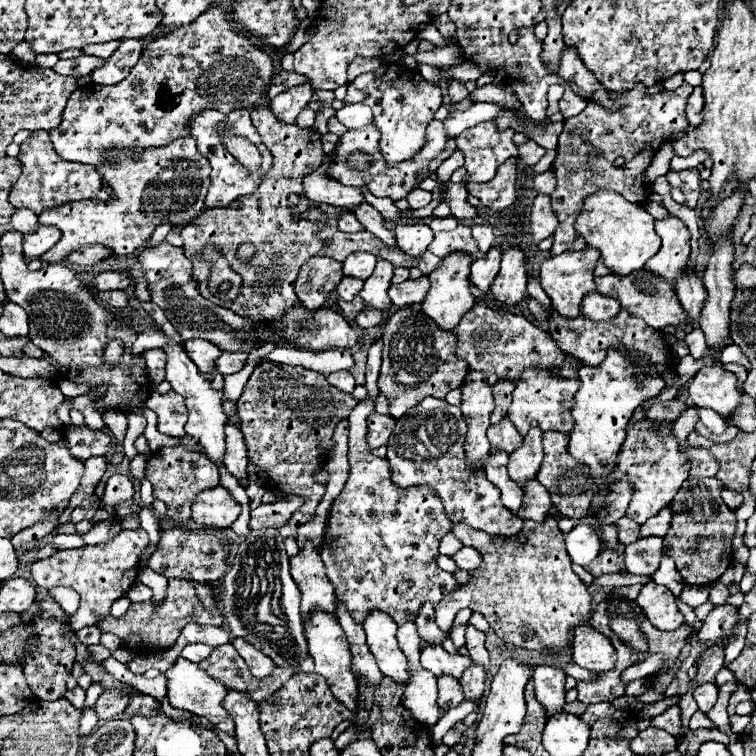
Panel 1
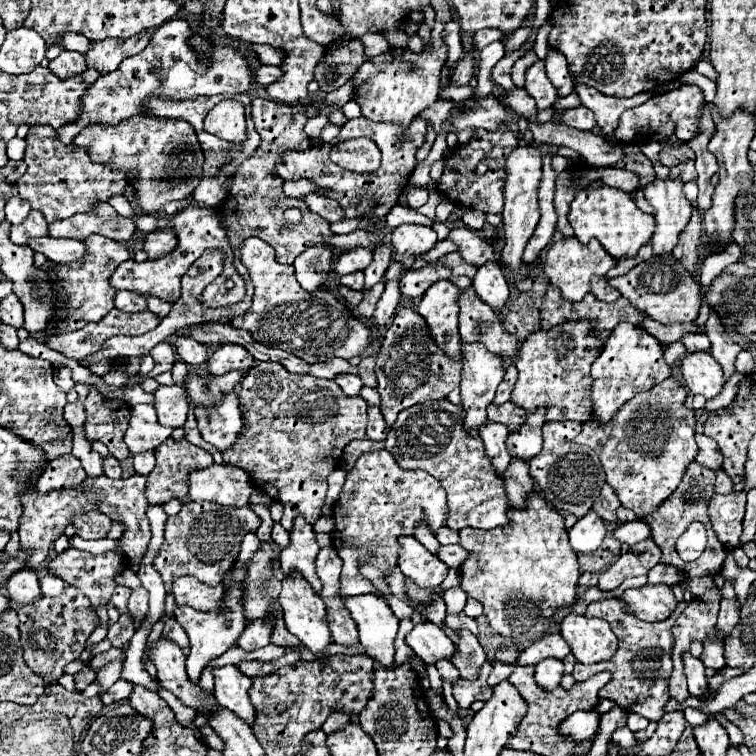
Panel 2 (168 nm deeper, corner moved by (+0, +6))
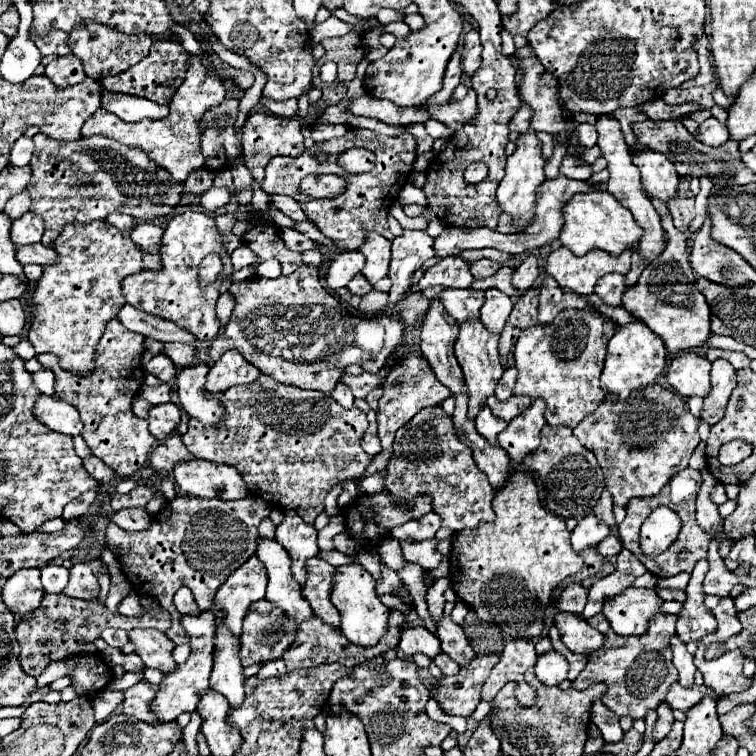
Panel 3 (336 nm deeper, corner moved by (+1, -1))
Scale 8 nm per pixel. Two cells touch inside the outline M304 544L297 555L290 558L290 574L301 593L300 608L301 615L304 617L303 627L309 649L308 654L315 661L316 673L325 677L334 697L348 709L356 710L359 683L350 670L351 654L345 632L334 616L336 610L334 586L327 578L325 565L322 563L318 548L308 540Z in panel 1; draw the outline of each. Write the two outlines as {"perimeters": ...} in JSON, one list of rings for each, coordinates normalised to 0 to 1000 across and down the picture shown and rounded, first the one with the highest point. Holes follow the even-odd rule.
{"perimeters":[[[[413,717],[402,718],[393,734],[384,738],[384,759],[398,784],[398,813],[407,819],[413,804],[443,812],[442,775],[431,761],[421,725]]],[[[413,804],[407,819],[402,819],[401,829],[409,858],[407,865],[417,874],[418,890],[430,896],[443,923],[448,925],[460,938],[471,939],[475,903],[463,886],[466,877],[462,852],[458,849],[456,836],[446,817],[442,812],[431,811],[426,806]]]]}

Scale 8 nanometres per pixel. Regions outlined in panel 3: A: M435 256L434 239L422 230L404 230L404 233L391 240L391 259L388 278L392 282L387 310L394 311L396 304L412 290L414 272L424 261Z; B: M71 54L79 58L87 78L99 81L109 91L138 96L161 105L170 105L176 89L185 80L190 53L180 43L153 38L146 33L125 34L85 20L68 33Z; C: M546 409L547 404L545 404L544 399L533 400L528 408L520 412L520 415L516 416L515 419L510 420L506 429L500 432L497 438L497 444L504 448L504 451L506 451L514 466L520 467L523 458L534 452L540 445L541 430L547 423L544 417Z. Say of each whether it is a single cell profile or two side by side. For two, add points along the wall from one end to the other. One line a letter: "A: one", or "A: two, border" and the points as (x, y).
A: one
B: two, border (154, 38), (150, 50), (138, 63), (134, 63), (118, 74), (107, 75), (99, 81)
C: one

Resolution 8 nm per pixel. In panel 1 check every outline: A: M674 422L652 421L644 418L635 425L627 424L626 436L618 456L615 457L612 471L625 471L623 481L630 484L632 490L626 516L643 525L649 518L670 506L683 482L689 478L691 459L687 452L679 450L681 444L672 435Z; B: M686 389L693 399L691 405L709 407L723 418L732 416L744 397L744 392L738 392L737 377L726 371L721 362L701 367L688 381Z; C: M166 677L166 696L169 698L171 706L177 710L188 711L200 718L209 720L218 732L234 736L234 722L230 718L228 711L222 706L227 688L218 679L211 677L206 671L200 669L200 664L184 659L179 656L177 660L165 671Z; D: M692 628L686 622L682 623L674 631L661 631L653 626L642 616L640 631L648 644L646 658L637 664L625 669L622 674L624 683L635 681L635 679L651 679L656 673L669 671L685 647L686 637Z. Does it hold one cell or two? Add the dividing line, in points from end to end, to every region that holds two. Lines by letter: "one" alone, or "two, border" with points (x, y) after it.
A: one
B: one
C: one
D: two, border (646, 658), (654, 653), (658, 653), (662, 657), (663, 662), (656, 672)

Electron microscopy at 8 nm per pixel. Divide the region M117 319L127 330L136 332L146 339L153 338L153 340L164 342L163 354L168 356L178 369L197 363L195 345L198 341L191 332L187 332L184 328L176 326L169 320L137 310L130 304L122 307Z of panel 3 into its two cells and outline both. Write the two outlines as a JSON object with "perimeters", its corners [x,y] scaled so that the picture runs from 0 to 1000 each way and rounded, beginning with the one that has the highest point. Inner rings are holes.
{"perimeters":[[[[165,402],[156,414],[155,422],[161,430],[175,439],[180,439],[190,447],[202,447],[217,454],[246,454],[261,455],[261,448],[243,434],[233,431],[224,423],[208,421],[202,415],[194,415],[188,410]]],[[[217,454],[216,468],[222,471],[235,488],[261,480],[258,456],[246,454]]]]}

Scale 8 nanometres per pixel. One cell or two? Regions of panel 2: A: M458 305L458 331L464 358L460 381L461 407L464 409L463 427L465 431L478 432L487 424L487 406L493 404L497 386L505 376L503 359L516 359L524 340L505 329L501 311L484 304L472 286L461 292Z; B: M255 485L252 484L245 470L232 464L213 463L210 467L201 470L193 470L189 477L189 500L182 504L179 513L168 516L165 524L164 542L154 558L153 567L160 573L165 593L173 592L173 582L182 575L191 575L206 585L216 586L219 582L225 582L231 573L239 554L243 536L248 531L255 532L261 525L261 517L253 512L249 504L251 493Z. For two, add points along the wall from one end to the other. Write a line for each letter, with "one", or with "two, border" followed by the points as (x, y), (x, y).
A: two, border (461, 344), (470, 342), (481, 343), (502, 359)
B: two, border (190, 500), (210, 501), (221, 506), (247, 506)

